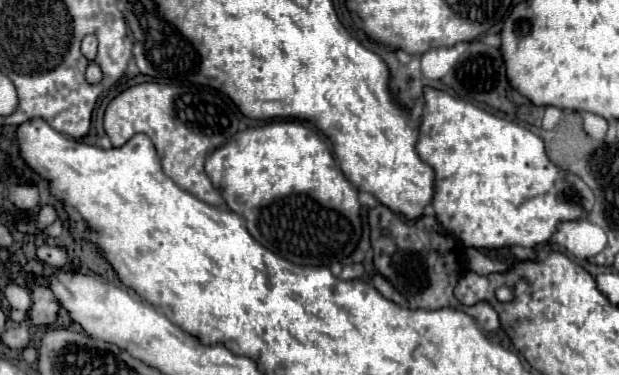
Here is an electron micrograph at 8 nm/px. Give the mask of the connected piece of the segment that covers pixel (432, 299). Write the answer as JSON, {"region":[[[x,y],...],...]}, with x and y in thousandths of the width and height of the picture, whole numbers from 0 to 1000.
{"region":[[[607,549],[595,571],[598,587],[598,640],[604,667],[607,720],[656,795],[662,827],[711,827],[711,821],[743,821],[785,885],[805,885],[808,853],[798,821],[775,805],[766,821],[740,816],[733,800],[733,763],[743,736],[756,725],[756,693],[743,640],[727,624],[698,571],[685,571],[672,592],[656,592],[646,571],[630,565],[624,549]]]}

